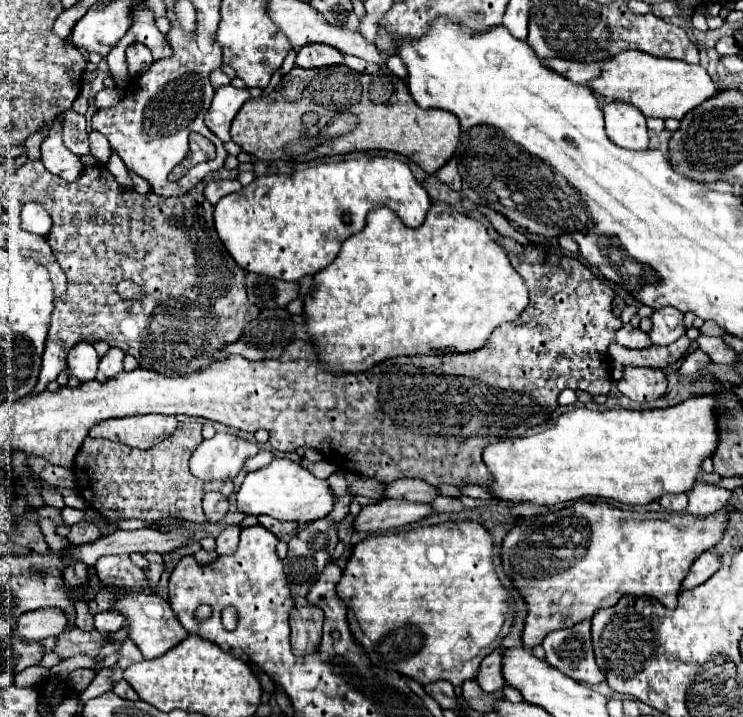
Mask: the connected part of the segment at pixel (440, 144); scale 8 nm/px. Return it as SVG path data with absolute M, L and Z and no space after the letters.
M388 84L388 96L372 104L368 112L364 112L364 120L360 120L360 128L348 132L348 152L354 150L390 150L402 156L412 158L424 172L438 172L456 152L460 140L460 120L448 112L438 108L420 108L414 104L406 84Z

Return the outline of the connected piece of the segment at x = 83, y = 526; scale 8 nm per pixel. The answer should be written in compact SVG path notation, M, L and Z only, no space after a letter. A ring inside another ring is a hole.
M78 522L78 524L72 526L72 530L68 534L68 540L72 544L88 544L88 542L98 540L100 536L102 534L100 534L96 524L92 524L92 522Z

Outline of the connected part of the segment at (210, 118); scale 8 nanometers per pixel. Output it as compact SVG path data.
M226 86L226 88L218 90L218 94L214 96L212 106L208 110L206 124L220 140L224 140L224 142L230 140L230 122L248 98L250 98L248 88Z

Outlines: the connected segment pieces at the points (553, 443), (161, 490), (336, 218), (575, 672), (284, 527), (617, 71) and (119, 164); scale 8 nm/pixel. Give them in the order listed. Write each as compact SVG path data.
M694 396L672 408L652 410L588 410L574 408L560 414L554 420L538 424L528 430L526 436L500 440L490 444L482 458L492 474L488 492L506 502L530 502L530 504L558 504L566 500L578 500L584 496L612 498L622 504L648 504L658 500L664 492L688 492L692 480L700 476L700 462L712 456L716 448L716 420L714 420L714 398Z
M180 422L176 432L148 450L138 450L110 440L86 438L76 454L76 484L80 496L110 520L164 520L180 518L202 524L206 514L202 510L202 496L208 490L230 496L232 482L204 482L190 474L188 460L202 442L200 422Z
M364 156L304 168L290 176L258 176L246 188L224 196L214 206L214 226L226 250L246 272L256 272L280 280L302 280L304 276L312 276L326 268L336 258L342 242L364 228L366 214L380 206L388 206L406 226L416 228L424 222L424 216L430 208L430 198L412 176L406 162L382 156Z
M590 620L550 632L542 646L546 650L546 662L572 680L584 684L598 684L604 680L604 672L594 660Z
M260 516L258 522L260 522L260 526L270 530L272 534L276 534L280 540L290 536L290 534L294 534L298 530L298 522L280 522L280 520L274 520L270 516Z
M626 50L610 58L602 74L590 82L590 88L604 100L614 98L632 102L636 108L642 110L644 116L656 116L664 120L666 118L682 120L686 112L718 94L718 88L714 86L706 68L702 68L700 64L658 58L640 50Z
M112 150L112 156L110 156L110 160L108 160L108 170L112 172L112 174L116 174L116 180L118 178L130 178L128 176L128 172L126 172L126 164L122 162L122 158Z

